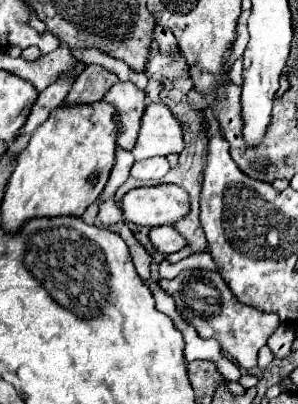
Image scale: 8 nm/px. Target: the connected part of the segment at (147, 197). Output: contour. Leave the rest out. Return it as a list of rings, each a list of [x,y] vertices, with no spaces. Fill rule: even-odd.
[[[178,185],[138,187],[122,199],[126,221],[142,227],[174,225],[190,211],[190,197]]]

